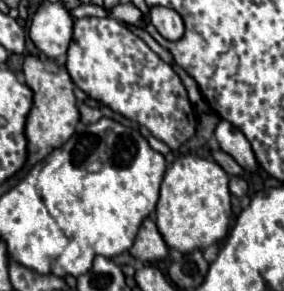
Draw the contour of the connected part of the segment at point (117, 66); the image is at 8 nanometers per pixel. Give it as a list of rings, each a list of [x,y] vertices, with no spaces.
[[[81,18],[75,20],[73,26],[73,40],[67,50],[67,72],[75,86],[79,86],[87,96],[99,100],[101,104],[109,106],[113,112],[137,122],[151,130],[151,134],[163,140],[171,150],[177,150],[183,142],[187,142],[195,134],[197,116],[187,98],[187,90],[173,70],[171,64],[163,62],[141,38],[129,32],[121,22],[115,18]]]

